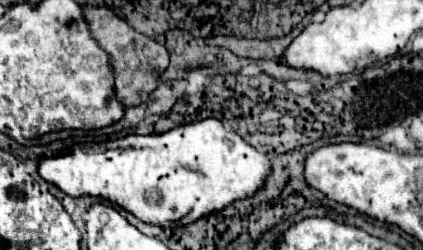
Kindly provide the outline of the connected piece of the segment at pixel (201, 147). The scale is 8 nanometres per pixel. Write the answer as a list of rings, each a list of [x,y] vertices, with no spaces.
[[[207,118],[201,122],[177,126],[165,134],[151,136],[125,136],[113,142],[103,144],[81,144],[73,148],[71,154],[57,158],[43,158],[39,164],[39,174],[61,188],[69,196],[97,196],[109,200],[127,212],[135,214],[145,224],[153,226],[187,226],[195,220],[225,210],[231,202],[255,196],[265,180],[271,176],[271,156],[265,152],[257,152],[253,146],[241,140],[241,136],[233,130],[227,130],[219,120]]]

